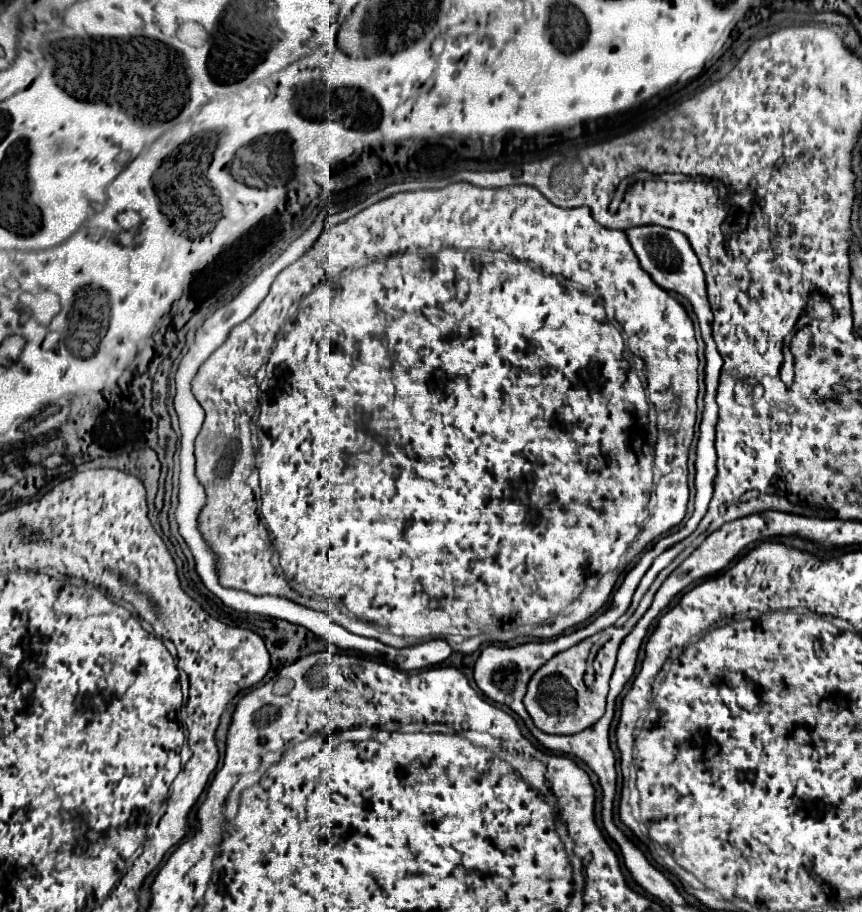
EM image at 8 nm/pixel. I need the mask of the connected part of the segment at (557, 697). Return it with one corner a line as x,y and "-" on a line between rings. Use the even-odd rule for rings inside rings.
658,558
654,562
654,566
644,574
642,582
638,584
632,604
628,608
628,612
610,628
582,640
580,644
556,654
552,660
548,660
530,680
528,684
528,692
524,696
524,706
530,714
530,718
534,720
536,728
540,728
546,734
558,734
558,736
570,736
570,734
578,734
586,728
590,728
596,720
600,720
600,716
604,714
604,706
606,706
606,694
608,694
608,680
612,676
614,664
616,664
616,652
620,642
624,640
624,622
634,614
634,610
638,608
642,596
646,594
646,590
650,588
650,584
654,582
654,578
660,574
662,570
658,570
-
560,676
566,680
566,684
572,688
572,692
560,692

